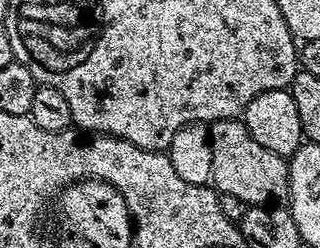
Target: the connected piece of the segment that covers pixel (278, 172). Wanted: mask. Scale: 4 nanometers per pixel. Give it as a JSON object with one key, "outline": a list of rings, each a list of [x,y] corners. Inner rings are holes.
{"outline":[[[241,118],[218,119],[209,124],[212,147],[212,183],[221,194],[240,197],[247,205],[270,205],[282,201],[290,194],[290,168],[281,155],[264,149],[248,133]]]}

